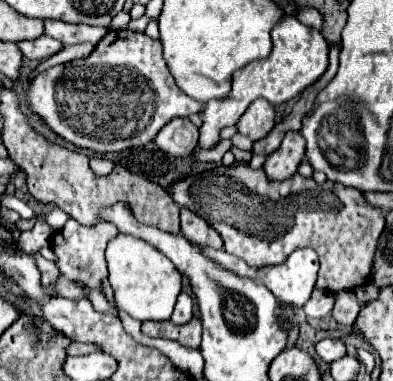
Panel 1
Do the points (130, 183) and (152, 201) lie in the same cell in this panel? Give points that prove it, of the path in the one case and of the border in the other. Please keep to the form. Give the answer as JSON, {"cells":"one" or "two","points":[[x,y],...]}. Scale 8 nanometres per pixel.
{"cells":"one","points":[[142,189]]}

